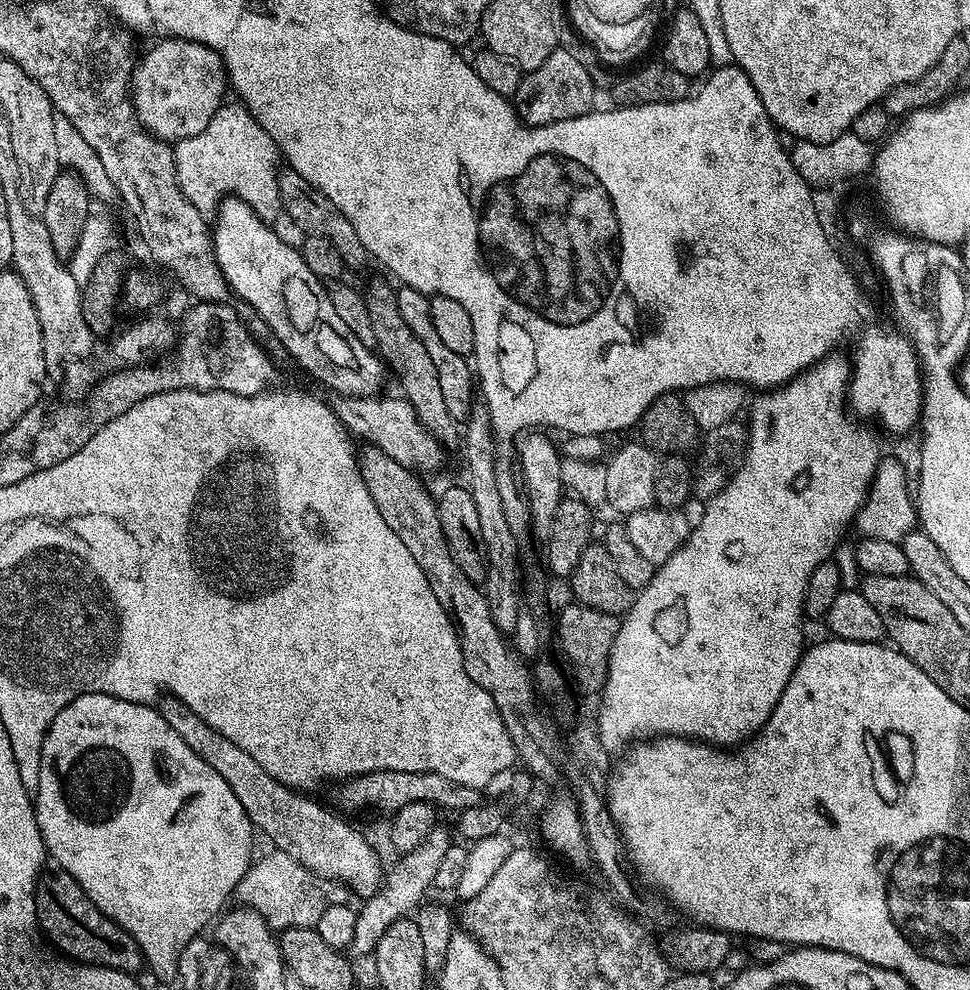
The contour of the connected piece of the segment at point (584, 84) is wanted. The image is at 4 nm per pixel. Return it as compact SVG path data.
M557 46L550 54L550 58L546 58L546 62L542 62L542 66L521 75L520 85L514 97L514 107L516 115L523 123L537 128L554 122L562 122L566 118L578 118L582 114L593 111L595 104L592 103L595 100L596 88L592 85L592 76L588 73L587 66L574 53L567 52L564 46Z

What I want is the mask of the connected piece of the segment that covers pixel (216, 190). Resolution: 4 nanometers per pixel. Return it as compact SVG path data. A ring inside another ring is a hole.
M225 102L210 118L210 126L194 138L175 141L176 177L182 194L197 210L205 214L215 213L221 200L231 194L246 201L269 222L282 215L278 194L278 153L276 143L258 126L250 110L239 102ZM277 160L277 164L276 164Z

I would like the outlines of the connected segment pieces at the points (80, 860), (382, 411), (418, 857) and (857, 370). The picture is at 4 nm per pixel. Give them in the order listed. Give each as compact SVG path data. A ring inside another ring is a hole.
M82 694L74 698L54 718L54 722L49 726L48 733L44 735L44 745L40 747L40 769L35 773L36 788L34 784L34 803L36 805L36 821L38 830L42 834L44 851L49 857L52 856L55 863L66 874L70 874L86 890L90 902L98 906L134 942L138 942L140 952L144 956L144 963L153 973L169 973L176 965L177 960L182 958L182 950L190 941L197 939L200 932L208 923L211 925L225 911L224 903L233 899L238 882L246 874L248 867L254 862L252 856L252 836L254 829L246 810L242 810L242 802L234 798L234 790L226 786L222 774L218 770L210 770L178 734L166 722L164 715L152 704L139 704L138 702L126 702L122 698L114 698L110 694Z
M340 396L331 401L330 407L353 437L361 436L361 441L378 445L404 468L411 468L420 474L438 471L444 464L445 445L416 417L414 406L410 406L408 400L383 396Z
M437 822L420 845L414 846L414 850L409 852L399 853L396 860L390 864L384 873L380 889L361 903L364 905L359 905L350 949L353 957L371 957L375 953L378 942L382 942L382 934L386 934L386 930L390 930L394 922L411 917L416 909L425 903L427 896L424 895L436 888L440 865L446 850L450 850L450 846L454 843L453 833L449 832L443 828L443 823Z
M868 324L861 330L860 337L856 340L856 349L850 352L854 367L852 379L848 382L848 404L857 417L880 420L881 426L888 432L908 432L911 428L913 431L917 427L920 403L924 400L920 359L903 331L892 328L887 328L884 324Z

